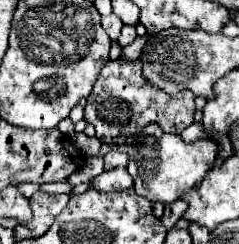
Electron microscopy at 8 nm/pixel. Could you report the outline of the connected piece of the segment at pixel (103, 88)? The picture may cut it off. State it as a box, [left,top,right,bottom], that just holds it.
[86,58,196,144]

